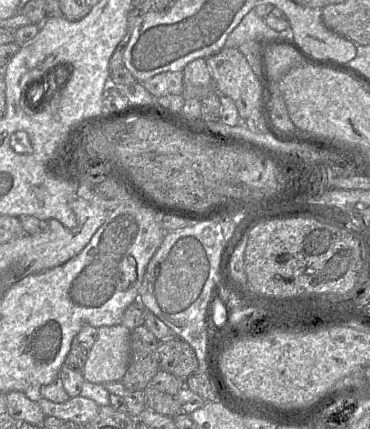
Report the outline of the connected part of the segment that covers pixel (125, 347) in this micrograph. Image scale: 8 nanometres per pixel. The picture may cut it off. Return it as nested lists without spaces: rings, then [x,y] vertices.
[[[123,324],[101,326],[97,328],[97,338],[88,350],[82,376],[85,381],[104,384],[111,381],[120,381],[130,362],[130,333]]]

